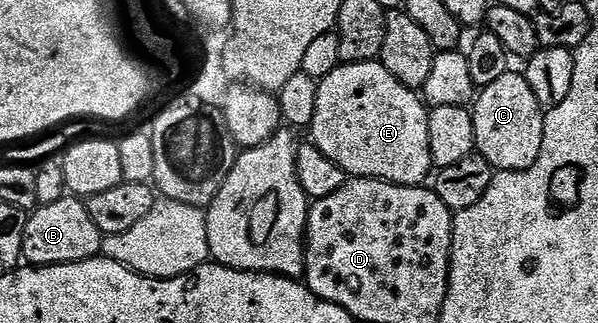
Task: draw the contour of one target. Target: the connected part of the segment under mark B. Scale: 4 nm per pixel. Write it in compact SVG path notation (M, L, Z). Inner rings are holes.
M64 196L53 204L39 206L26 219L22 261L32 266L56 266L97 258L103 249L104 237L97 224L93 224L93 216L89 216L86 201L75 196Z

